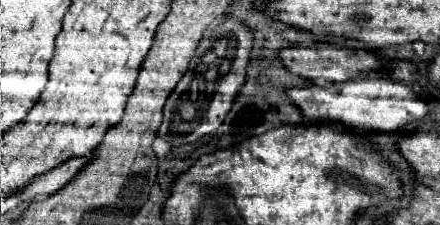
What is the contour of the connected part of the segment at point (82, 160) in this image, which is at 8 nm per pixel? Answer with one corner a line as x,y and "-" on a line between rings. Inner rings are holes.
72,157
62,165
30,179
22,187
18,197
22,197
22,201
30,201
34,195
40,195
40,193
52,195
54,191
60,191
60,187
64,187
74,177
74,171
78,171
78,167
84,167
84,165
86,165
86,157

